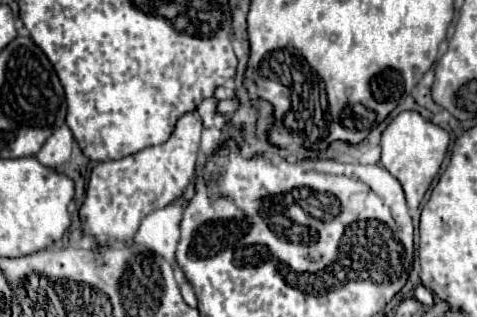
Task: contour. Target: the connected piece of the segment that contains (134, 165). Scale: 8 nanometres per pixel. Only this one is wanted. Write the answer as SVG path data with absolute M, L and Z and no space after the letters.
M193 111L177 121L175 131L163 145L153 145L137 151L135 155L95 165L87 183L85 201L79 209L79 219L83 223L81 231L93 237L99 247L107 247L113 241L125 243L127 239L133 239L143 217L183 195L183 189L195 175L201 131L201 117L197 111Z

